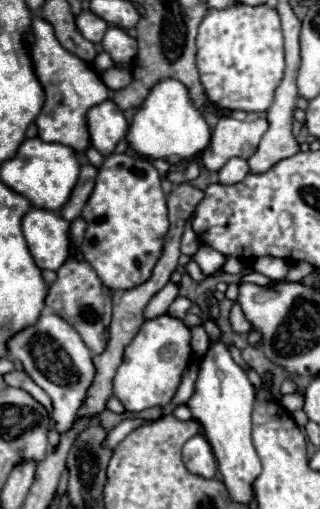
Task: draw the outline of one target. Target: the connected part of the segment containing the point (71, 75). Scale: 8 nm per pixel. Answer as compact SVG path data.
M34 18L32 20L32 32L34 32L34 44L32 44L30 52L32 52L36 76L42 84L42 88L46 90L46 102L44 102L44 106L36 118L38 136L44 142L66 144L74 152L82 154L90 146L86 112L92 106L102 104L108 98L110 90L88 62L74 56L66 48L62 48L62 44L54 36L54 28L46 20Z

